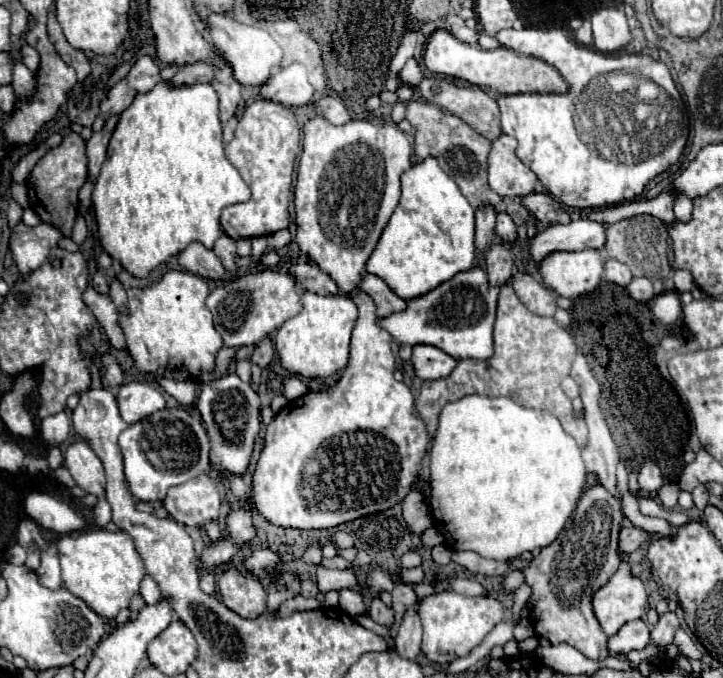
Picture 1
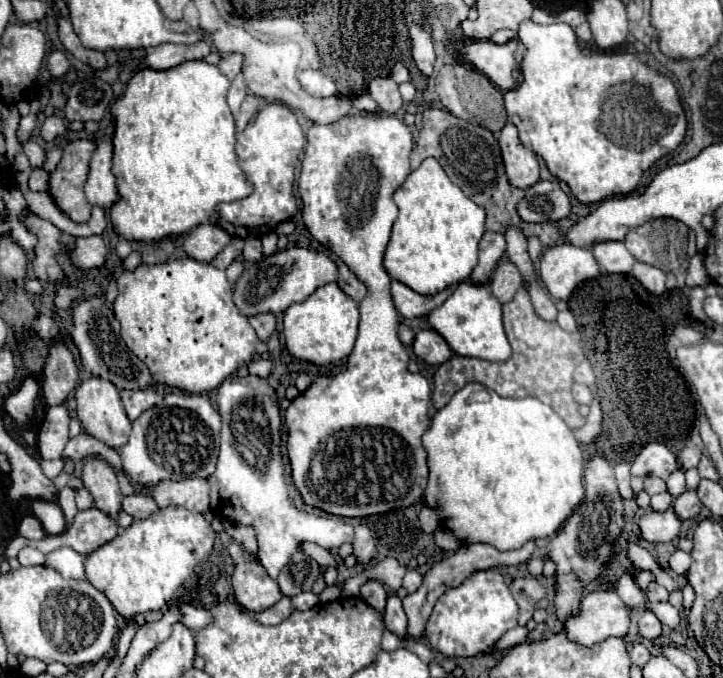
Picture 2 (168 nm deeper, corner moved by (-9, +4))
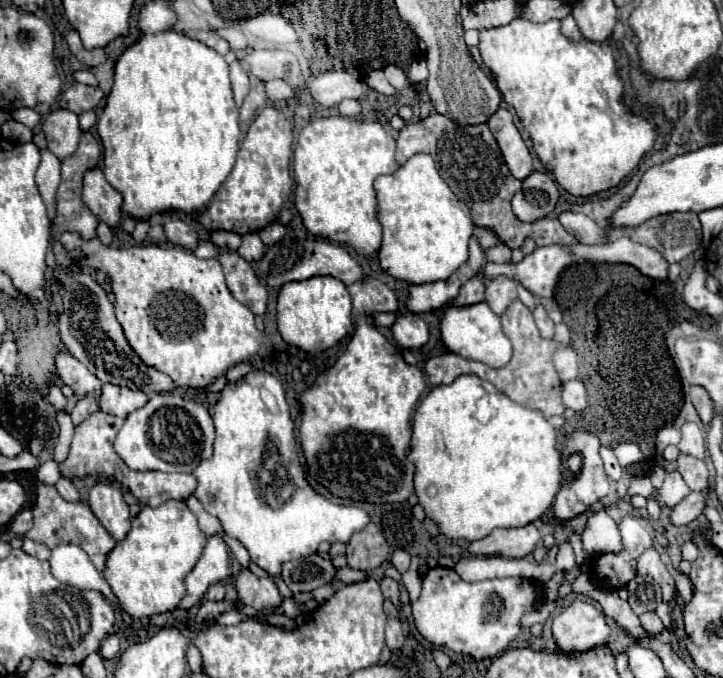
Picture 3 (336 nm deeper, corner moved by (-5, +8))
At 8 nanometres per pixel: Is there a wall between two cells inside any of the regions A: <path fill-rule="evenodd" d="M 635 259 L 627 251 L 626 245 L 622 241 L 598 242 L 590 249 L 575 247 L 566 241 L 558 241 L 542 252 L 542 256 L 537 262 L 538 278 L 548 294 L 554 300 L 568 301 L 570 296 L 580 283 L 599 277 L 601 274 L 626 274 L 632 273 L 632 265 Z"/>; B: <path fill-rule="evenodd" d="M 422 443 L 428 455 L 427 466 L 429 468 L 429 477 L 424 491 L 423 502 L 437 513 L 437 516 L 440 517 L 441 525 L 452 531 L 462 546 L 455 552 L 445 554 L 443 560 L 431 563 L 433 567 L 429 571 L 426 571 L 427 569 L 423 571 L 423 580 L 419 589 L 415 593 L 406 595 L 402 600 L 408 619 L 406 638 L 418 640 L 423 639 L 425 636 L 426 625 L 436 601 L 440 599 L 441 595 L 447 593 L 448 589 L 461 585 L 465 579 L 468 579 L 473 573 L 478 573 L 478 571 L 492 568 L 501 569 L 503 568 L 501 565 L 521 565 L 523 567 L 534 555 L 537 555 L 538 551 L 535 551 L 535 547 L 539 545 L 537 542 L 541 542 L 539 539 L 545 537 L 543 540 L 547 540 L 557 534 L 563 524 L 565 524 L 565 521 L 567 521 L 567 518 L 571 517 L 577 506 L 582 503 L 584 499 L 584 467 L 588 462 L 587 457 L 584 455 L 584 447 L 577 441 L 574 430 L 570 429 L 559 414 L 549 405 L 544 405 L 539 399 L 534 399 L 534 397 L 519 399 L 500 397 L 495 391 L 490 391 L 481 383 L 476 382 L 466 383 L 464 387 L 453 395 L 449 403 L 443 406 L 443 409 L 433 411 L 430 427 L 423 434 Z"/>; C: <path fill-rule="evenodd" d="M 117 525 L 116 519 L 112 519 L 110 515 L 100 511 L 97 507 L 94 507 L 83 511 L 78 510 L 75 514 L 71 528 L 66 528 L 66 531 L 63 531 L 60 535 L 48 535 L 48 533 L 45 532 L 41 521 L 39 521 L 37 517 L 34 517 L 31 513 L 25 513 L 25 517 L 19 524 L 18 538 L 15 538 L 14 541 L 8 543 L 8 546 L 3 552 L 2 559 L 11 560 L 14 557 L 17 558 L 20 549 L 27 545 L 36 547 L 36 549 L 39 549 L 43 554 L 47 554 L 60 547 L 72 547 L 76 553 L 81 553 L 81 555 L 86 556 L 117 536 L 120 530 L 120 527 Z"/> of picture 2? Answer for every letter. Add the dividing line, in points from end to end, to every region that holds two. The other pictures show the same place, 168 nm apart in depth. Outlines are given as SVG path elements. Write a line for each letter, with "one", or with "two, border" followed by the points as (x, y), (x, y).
A: two, border (590, 249), (591, 254), (603, 272)
B: two, border (536, 542), (529, 540), (519, 548), (504, 551), (485, 542), (474, 542), (462, 546)
C: two, border (47, 534), (41, 539), (28, 539), (18, 536)

